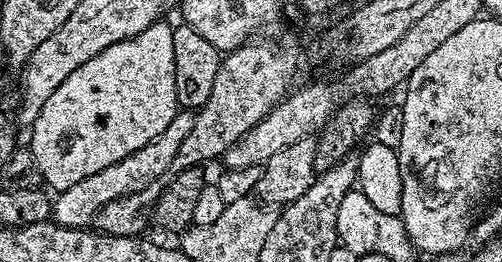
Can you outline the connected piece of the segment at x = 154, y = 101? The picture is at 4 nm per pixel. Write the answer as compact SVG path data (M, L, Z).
M160 22L133 38L109 46L109 50L101 50L101 54L89 58L85 66L77 66L77 70L49 94L49 102L41 106L34 124L30 125L29 149L43 176L43 184L48 189L62 190L81 182L81 178L89 174L97 174L97 170L105 170L105 166L121 162L121 158L129 158L129 154L141 150L145 142L153 142L153 138L173 122L176 111L173 27L170 23Z

